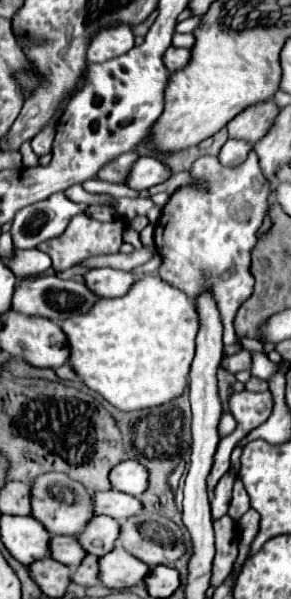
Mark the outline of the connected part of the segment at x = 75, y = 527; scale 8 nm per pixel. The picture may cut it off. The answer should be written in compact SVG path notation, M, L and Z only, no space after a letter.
M43 473L31 481L31 517L41 521L51 535L75 535L93 517L91 493L65 473Z

